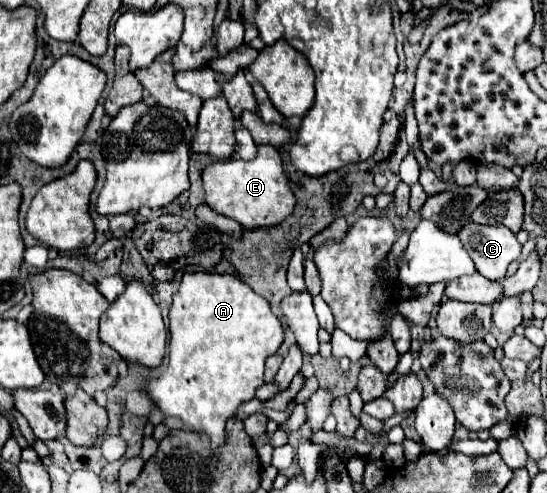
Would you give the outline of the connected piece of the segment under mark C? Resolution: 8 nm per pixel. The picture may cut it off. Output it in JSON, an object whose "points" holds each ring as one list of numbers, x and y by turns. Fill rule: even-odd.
{"points":[[468,223,458,233,464,249,476,263,476,271,490,279,498,281,506,275,506,269,512,261,520,257,522,245,508,227,486,227]]}

